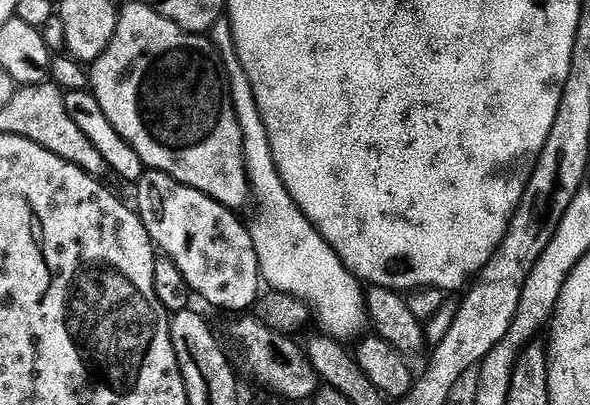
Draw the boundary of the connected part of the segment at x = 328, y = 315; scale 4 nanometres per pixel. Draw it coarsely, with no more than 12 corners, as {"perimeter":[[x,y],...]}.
{"perimeter":[[232,25],[210,39],[228,70],[260,214],[263,283],[306,301],[325,333],[363,333],[365,289],[290,198]]}

